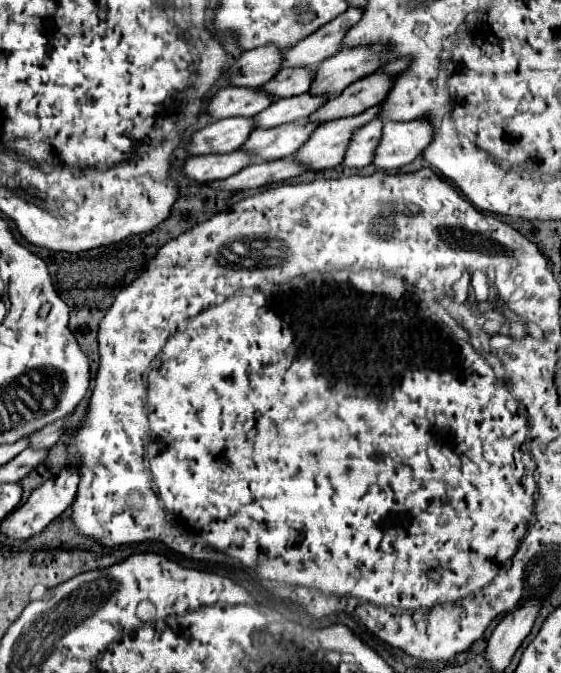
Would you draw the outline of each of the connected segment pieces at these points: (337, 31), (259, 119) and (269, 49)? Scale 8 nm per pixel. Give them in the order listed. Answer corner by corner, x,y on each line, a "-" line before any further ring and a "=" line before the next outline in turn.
348,8
344,14
328,22
328,26
322,26
316,30
316,34
310,34
308,38
300,40
296,46
284,50
284,66
282,68
314,68
322,60
330,58
340,50
342,36
350,26
354,26
362,18
360,8
=
312,94
280,98
260,114
252,116
252,122
256,122
256,128
274,128
296,120
306,120
314,110
318,110
324,104
324,100
324,96
312,98
=
262,46
244,52
230,68
230,84
260,88
276,76
282,62
282,50
276,46

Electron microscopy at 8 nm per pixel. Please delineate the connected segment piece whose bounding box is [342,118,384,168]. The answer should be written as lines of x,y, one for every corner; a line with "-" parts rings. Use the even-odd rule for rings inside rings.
374,118
372,122
368,122
368,126
362,126
360,130
356,130
356,134
352,136
352,142
348,144
348,154
342,162
346,168
364,168
372,162
374,150
380,142
382,124
384,122
380,118

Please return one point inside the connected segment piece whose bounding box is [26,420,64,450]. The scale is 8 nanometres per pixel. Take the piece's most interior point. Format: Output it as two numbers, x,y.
48,436

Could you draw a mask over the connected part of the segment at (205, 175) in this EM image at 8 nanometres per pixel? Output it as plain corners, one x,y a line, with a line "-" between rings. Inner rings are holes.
236,150
230,154
216,154
216,156
196,156
188,158
182,166
182,174
196,182
212,182
228,178
248,166
254,158

